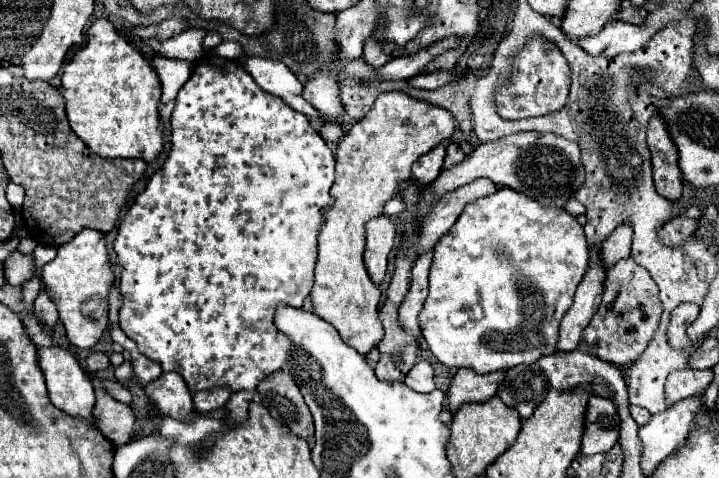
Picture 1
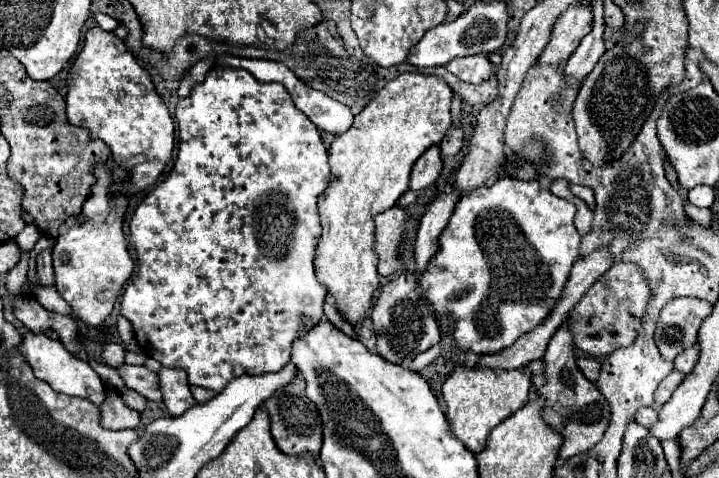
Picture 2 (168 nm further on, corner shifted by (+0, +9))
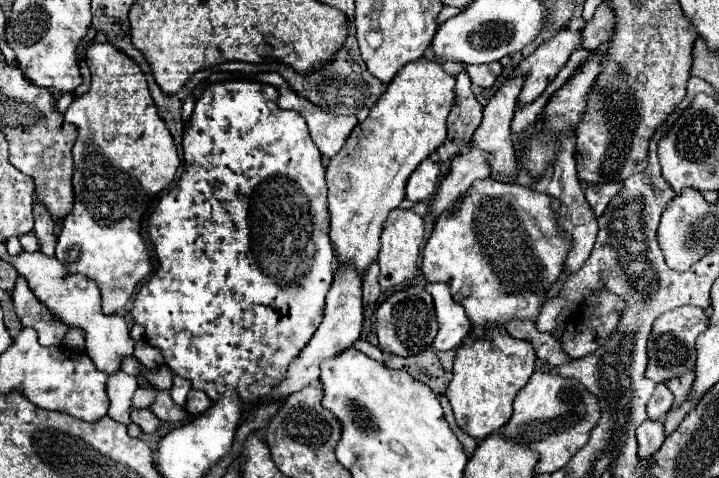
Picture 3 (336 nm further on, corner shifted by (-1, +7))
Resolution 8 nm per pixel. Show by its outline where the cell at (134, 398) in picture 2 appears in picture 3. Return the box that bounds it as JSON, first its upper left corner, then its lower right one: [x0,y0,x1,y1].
[131,410,161,434]

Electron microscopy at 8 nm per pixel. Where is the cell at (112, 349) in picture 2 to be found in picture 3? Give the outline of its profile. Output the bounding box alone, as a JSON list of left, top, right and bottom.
[121,356,141,376]

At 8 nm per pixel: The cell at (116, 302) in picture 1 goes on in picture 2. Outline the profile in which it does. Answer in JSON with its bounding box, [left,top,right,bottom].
[116,315,134,349]

